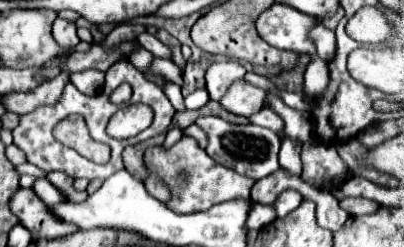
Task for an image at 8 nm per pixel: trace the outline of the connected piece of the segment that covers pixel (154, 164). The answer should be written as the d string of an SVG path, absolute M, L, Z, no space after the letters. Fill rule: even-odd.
M182 137L178 143L174 143L170 149L166 149L164 145L158 147L148 147L144 153L144 167L148 169L148 175L158 175L158 179L170 189L170 201L166 203L170 209L178 211L178 213L196 213L196 211L208 211L212 205L216 203L224 203L224 201L232 201L232 199L248 199L250 197L250 189L254 185L252 179L238 175L236 171L222 167L218 163L214 163L214 159L210 159L206 155L204 149L198 147L198 143L192 137ZM182 171L186 171L186 179L176 179Z

